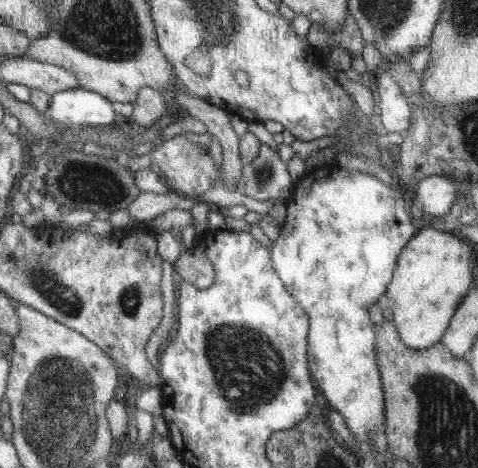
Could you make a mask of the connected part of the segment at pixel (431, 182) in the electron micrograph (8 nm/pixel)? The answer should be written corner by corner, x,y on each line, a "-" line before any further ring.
427,176
416,183
414,200
423,204
427,218
444,218
456,203
460,185
445,176

